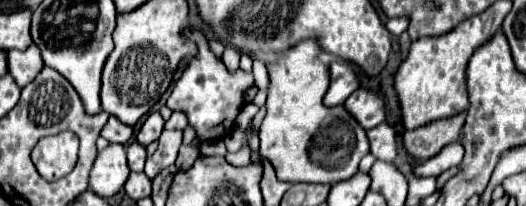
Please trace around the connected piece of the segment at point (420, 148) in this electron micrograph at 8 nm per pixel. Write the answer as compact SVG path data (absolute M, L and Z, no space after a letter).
M465 114L453 116L453 120L439 120L437 124L429 124L429 128L415 128L413 132L405 132L403 148L417 160L429 160L439 154L443 146L459 140L463 122Z

